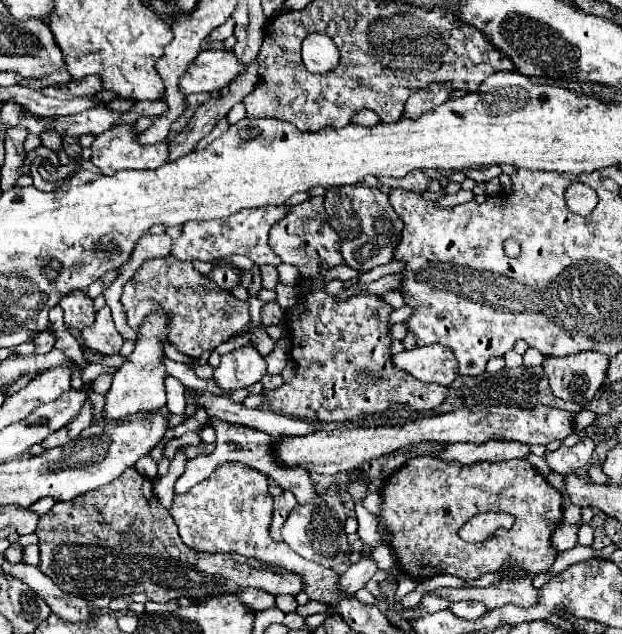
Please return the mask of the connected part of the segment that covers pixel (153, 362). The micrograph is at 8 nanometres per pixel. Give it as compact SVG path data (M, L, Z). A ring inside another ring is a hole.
M150 313L138 329L138 339L134 351L126 357L124 365L116 371L110 391L106 393L106 415L112 421L120 421L126 415L140 411L158 411L166 405L166 387L164 379L168 377L164 367L164 343L168 343L168 313Z

